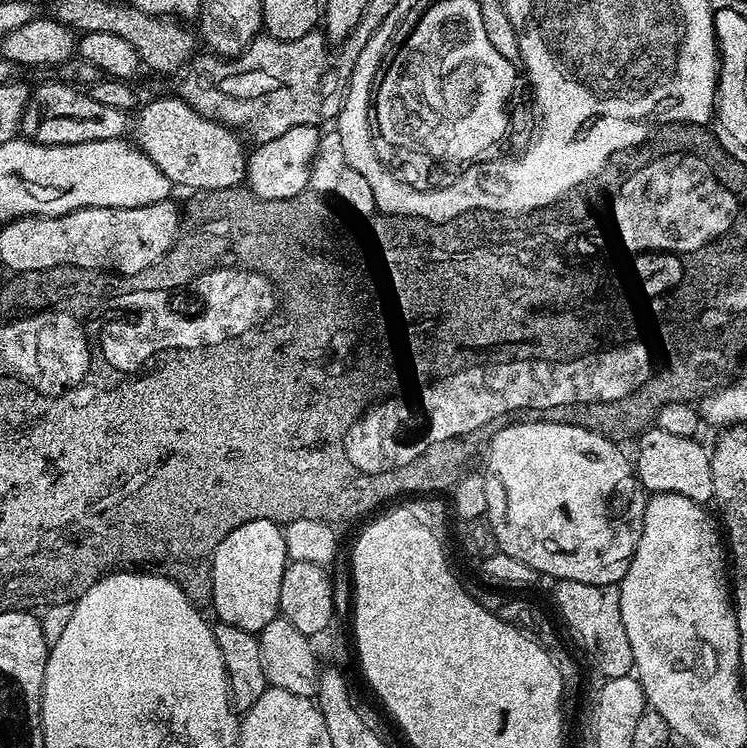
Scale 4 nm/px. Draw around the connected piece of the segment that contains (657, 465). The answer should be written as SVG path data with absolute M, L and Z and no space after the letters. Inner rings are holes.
M659 426L649 427L640 433L634 455L636 478L645 493L674 494L696 500L707 505L712 500L714 478L712 477L712 457L707 447L699 444L699 439L687 436L678 438L678 434L666 434Z

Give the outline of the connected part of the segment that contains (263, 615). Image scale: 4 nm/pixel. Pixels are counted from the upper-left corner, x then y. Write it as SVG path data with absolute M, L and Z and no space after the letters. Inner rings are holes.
M269 520L246 522L246 526L238 526L214 550L212 559L212 602L211 607L216 608L219 619L230 626L238 626L242 630L259 634L266 626L266 622L273 620L280 610L280 591L282 590L282 576L284 568L290 563L284 530L281 525Z

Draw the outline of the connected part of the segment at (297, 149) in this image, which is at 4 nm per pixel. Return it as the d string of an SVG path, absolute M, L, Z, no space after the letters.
M317 125L294 126L278 138L265 144L256 144L246 160L246 184L256 196L267 200L294 198L309 187L312 162L319 150L321 129Z

